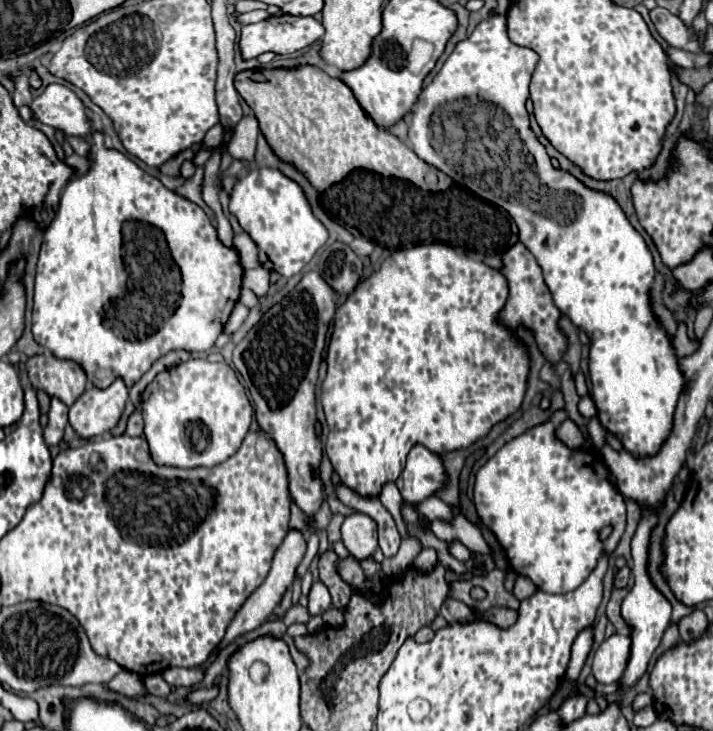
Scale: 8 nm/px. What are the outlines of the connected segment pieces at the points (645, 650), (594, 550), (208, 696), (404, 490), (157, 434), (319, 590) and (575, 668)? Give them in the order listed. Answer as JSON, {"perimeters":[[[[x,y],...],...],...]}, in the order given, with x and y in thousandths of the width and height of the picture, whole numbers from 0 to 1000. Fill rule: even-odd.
{"perimeters":[[[[903,699],[903,710],[900,715],[895,718],[895,726],[886,737],[886,765],[889,765],[889,803],[886,808],[878,814],[875,825],[872,825],[872,844],[886,855],[886,893],[884,893],[884,904],[881,904],[881,912],[878,912],[878,921],[872,926],[872,940],[886,940],[906,918],[909,912],[909,904],[917,893],[917,888],[926,882],[926,874],[934,863],[934,858],[940,855],[940,825],[931,819],[931,814],[914,800],[909,784],[906,784],[906,762],[909,762],[909,732],[912,732],[912,724],[914,718],[920,715],[920,705],[917,699]]],[[[783,562],[783,565],[774,570],[774,576],[763,579],[763,581],[755,581],[755,584],[749,584],[749,587],[732,592],[729,598],[718,601],[715,606],[710,606],[710,609],[670,644],[670,650],[668,650],[668,663],[665,663],[665,691],[668,691],[668,702],[670,702],[670,707],[676,710],[676,715],[698,735],[701,746],[704,746],[707,754],[710,754],[710,762],[712,762],[712,767],[715,767],[715,776],[721,778],[724,787],[743,789],[743,792],[749,795],[749,800],[752,800],[755,806],[766,808],[766,811],[797,811],[797,808],[808,806],[808,803],[825,789],[825,784],[836,776],[836,767],[839,767],[839,762],[844,759],[844,754],[850,754],[850,756],[858,756],[858,754],[861,754],[861,748],[867,746],[867,740],[870,740],[870,735],[872,735],[872,729],[875,729],[875,721],[878,721],[878,691],[875,691],[872,677],[858,666],[858,661],[856,661],[856,655],[853,655],[856,647],[853,647],[850,636],[844,633],[844,628],[842,628],[839,620],[822,620],[822,617],[836,617],[836,614],[822,614],[822,611],[797,614],[797,611],[791,611],[791,609],[777,598],[780,584],[783,584],[791,573],[794,573],[794,562]],[[850,718],[858,721],[858,732],[856,732],[850,740],[842,740],[842,737],[839,737],[839,726],[842,726],[844,721],[850,721]]],[[[302,937],[295,940],[295,943],[272,943],[269,948],[266,948],[266,962],[275,962],[275,964],[283,964],[283,962],[292,962],[292,959],[297,959],[300,953],[304,952],[307,947],[307,938]]],[[[581,609],[555,663],[569,688],[583,688],[620,672],[626,658],[628,653],[620,628],[592,609]]],[[[266,491],[250,502],[224,510],[199,538],[196,562],[202,570],[202,595],[219,636],[236,639],[303,639],[325,625],[353,579],[353,554],[337,527],[328,505],[317,497],[295,497],[289,491]],[[261,576],[286,576],[295,590],[297,633],[286,620],[275,620],[261,598]]],[[[449,795],[438,800],[432,819],[435,819],[435,825],[432,825],[435,841],[452,841],[452,839],[457,839],[457,836],[466,830],[466,825],[463,825],[463,811],[460,811],[460,806],[454,803],[454,798],[449,798]]],[[[819,860],[808,877],[805,877],[805,885],[802,885],[802,902],[799,902],[799,910],[797,910],[797,918],[794,918],[794,926],[799,932],[809,932],[813,918],[816,918],[816,910],[822,904],[822,896],[830,885],[830,860]]]]}

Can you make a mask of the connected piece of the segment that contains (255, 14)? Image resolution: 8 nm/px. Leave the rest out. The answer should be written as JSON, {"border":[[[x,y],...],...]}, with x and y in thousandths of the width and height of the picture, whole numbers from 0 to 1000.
{"border":[[[348,15],[348,18],[328,18],[328,23],[334,26],[337,34],[351,34],[351,31],[362,31],[379,23],[379,18],[376,15]]]}

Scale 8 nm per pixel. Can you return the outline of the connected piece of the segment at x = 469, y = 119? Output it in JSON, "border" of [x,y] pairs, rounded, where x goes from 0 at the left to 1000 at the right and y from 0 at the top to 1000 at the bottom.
{"border":[[[698,15],[696,21],[679,26],[668,40],[665,45],[645,56],[640,62],[640,67],[634,70],[634,75],[626,81],[623,92],[617,94],[617,100],[609,105],[609,111],[592,122],[581,149],[578,149],[578,168],[572,174],[572,193],[578,198],[578,207],[592,218],[597,220],[600,226],[617,231],[620,237],[626,237],[628,242],[634,242],[640,250],[656,256],[662,264],[668,264],[670,269],[698,280],[698,283],[707,283],[718,300],[724,302],[727,313],[729,313],[729,332],[752,352],[755,363],[760,365],[763,371],[763,384],[766,384],[766,393],[771,395],[774,401],[774,409],[777,409],[777,417],[808,445],[813,447],[825,461],[827,461],[827,488],[825,488],[825,505],[827,505],[827,521],[830,521],[830,549],[836,551],[836,560],[839,560],[839,576],[844,579],[844,584],[864,595],[872,606],[872,611],[886,620],[892,628],[900,628],[900,625],[917,625],[920,620],[926,620],[931,603],[937,603],[940,592],[942,592],[942,581],[945,581],[945,562],[948,562],[948,551],[954,546],[954,538],[959,535],[959,527],[962,527],[962,516],[954,505],[954,497],[951,497],[951,486],[948,486],[948,477],[942,472],[942,458],[937,458],[928,445],[923,442],[917,425],[914,425],[914,415],[912,415],[912,393],[914,393],[914,384],[917,384],[917,376],[920,376],[920,368],[917,368],[917,357],[914,357],[914,346],[909,343],[900,321],[884,308],[884,302],[878,300],[878,294],[872,291],[870,280],[850,264],[839,264],[839,261],[827,261],[822,259],[813,248],[808,248],[799,237],[794,234],[785,234],[785,231],[777,231],[774,223],[771,223],[771,215],[766,212],[766,204],[755,196],[752,185],[746,182],[743,176],[743,168],[741,168],[741,152],[738,152],[738,135],[741,135],[741,116],[743,116],[743,105],[746,105],[746,97],[755,86],[755,75],[746,70],[746,67],[738,67],[738,64],[727,64],[721,62],[712,48],[710,48],[710,21],[704,15]]]}

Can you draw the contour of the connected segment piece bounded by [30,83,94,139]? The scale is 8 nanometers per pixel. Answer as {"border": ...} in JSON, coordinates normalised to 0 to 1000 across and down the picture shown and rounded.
{"border":[[[67,116],[42,144],[53,166],[87,176],[93,185],[123,190],[132,171],[121,155],[118,141],[90,116]]]}

